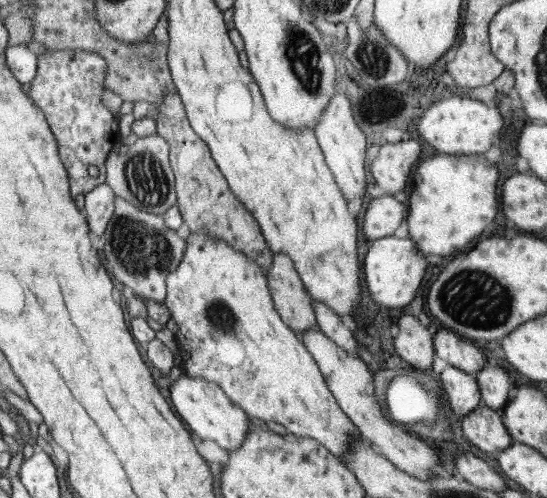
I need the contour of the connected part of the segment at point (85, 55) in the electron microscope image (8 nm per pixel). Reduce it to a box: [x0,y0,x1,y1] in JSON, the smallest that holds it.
[27,50,120,198]

